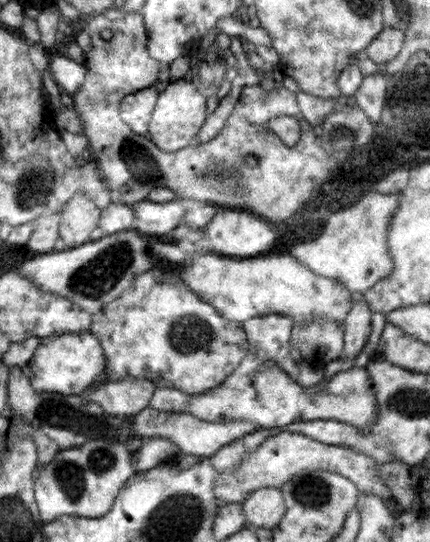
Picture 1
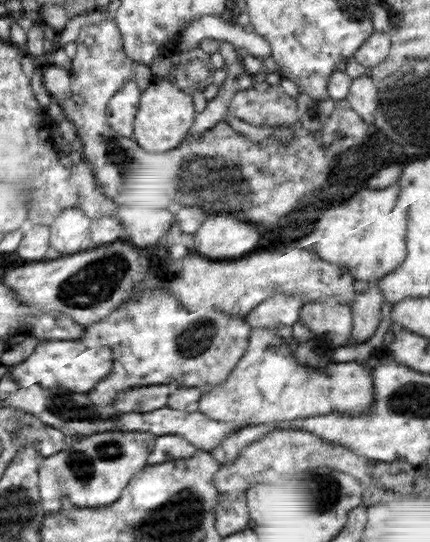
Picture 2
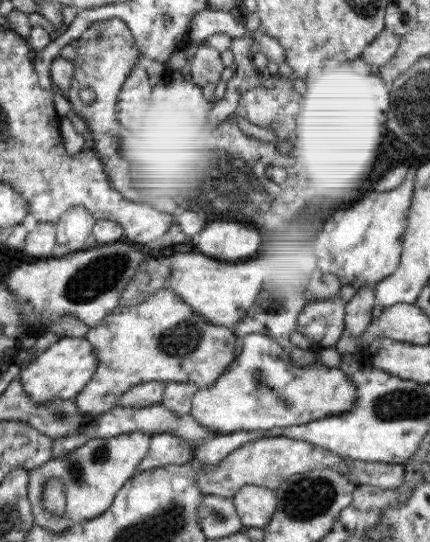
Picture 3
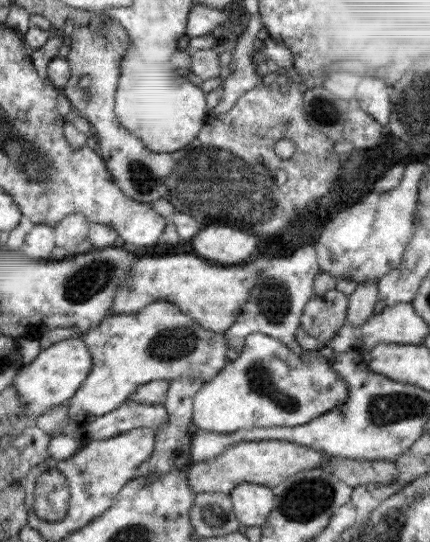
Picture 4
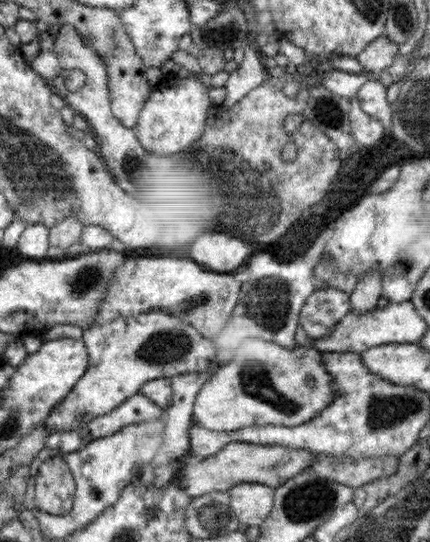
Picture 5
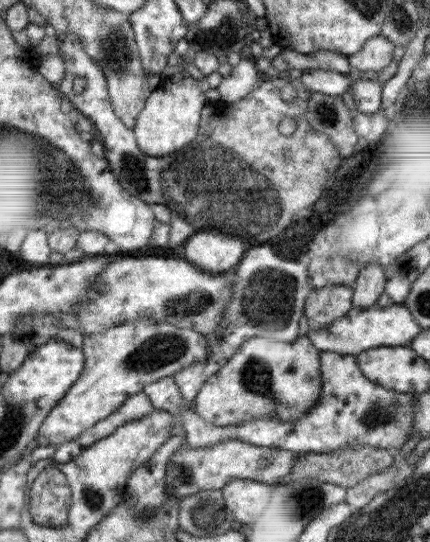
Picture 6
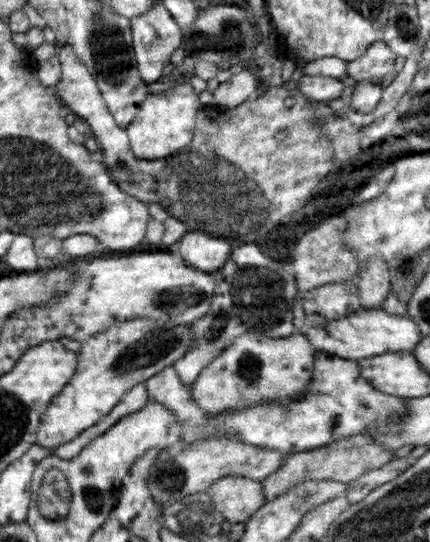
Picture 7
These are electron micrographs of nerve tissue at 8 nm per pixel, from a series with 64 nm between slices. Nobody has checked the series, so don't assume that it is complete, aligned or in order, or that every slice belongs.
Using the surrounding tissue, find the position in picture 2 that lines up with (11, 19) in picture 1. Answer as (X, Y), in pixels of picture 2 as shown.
(4, 32)

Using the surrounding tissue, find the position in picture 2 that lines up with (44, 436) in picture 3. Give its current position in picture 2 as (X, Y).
(50, 429)

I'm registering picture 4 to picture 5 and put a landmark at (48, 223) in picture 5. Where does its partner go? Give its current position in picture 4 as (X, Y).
(51, 226)

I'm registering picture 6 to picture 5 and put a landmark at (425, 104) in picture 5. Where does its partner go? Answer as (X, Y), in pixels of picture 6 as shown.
(424, 102)

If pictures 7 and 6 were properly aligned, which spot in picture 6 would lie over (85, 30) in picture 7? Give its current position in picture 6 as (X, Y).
(86, 25)

